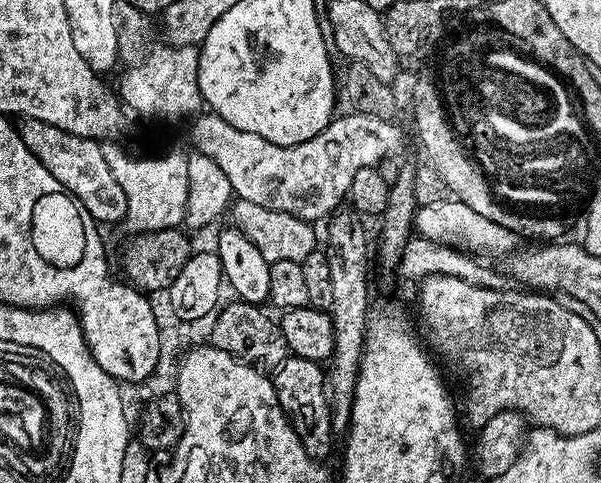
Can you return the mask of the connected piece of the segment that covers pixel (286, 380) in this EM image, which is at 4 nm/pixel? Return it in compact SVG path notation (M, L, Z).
M287 356L271 373L270 379L278 394L282 410L292 422L302 446L317 458L325 458L332 450L334 433L331 428L330 406L327 405L325 369L317 361L301 356Z

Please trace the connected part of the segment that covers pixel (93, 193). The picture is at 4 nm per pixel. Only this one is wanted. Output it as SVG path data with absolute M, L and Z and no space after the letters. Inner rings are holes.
M25 119L21 124L24 125L19 125L18 131L26 150L30 150L30 154L34 154L34 158L38 158L38 162L42 162L58 182L62 182L70 195L82 202L84 211L89 212L97 225L116 224L127 217L126 194L122 194L118 178L114 178L114 174L110 174L110 166L106 166L101 141L75 136L41 120Z

